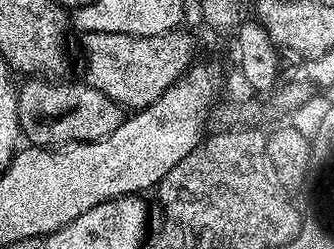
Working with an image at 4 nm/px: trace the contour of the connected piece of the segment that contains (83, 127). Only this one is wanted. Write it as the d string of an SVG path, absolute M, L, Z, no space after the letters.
M30 78L26 85L17 89L18 93L18 127L21 135L26 136L34 146L65 146L68 144L84 144L99 140L116 130L124 119L124 109L112 98L100 94L90 84L57 84L54 78Z

